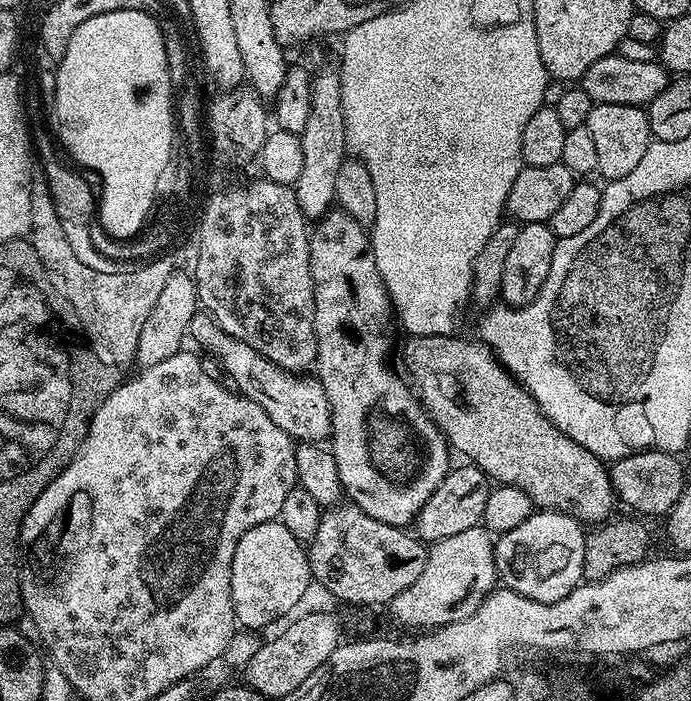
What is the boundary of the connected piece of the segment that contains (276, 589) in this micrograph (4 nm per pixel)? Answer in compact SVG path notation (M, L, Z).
M279 522L259 524L254 530L246 530L236 543L234 562L230 574L232 605L236 623L241 629L264 628L275 620L283 618L287 612L295 613L300 599L308 592L308 584L313 583L312 571L305 545L286 526Z

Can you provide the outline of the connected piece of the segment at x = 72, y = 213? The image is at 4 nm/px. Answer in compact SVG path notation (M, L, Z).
M40 132L35 133L34 148L37 157L44 162L42 174L47 178L47 186L54 198L55 209L58 218L62 222L62 230L65 231L66 238L69 239L70 246L73 247L74 254L77 255L81 263L85 263L90 270L101 271L102 274L120 274L130 270L129 263L123 260L112 259L98 252L88 236L90 223L96 214L96 194L93 194L87 182L74 171L66 168L56 160L54 146L48 135Z

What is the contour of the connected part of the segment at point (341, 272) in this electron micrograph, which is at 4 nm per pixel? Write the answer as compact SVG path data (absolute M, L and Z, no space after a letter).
M329 210L319 220L315 221L311 229L309 242L309 266L312 281L314 282L314 330L316 331L316 363L314 365L315 375L318 377L321 386L326 390L326 398L332 407L332 434L330 437L330 451L334 462L338 466L338 478L343 495L353 504L357 504L370 518L378 518L378 522L386 522L395 528L404 528L415 521L416 516L426 506L426 498L438 490L438 486L444 480L450 470L448 456L450 457L450 445L440 432L440 427L429 416L417 393L410 387L409 381L399 371L392 372L388 365L388 351L392 348L392 320L394 324L394 309L392 301L388 298L388 291L378 274L376 265L376 250L373 241L366 233L365 225L350 218L348 212Z

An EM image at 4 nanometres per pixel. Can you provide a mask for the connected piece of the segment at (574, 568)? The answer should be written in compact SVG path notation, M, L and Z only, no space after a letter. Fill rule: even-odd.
M533 511L522 526L495 537L496 574L503 587L543 604L566 598L584 580L585 525L564 512Z

